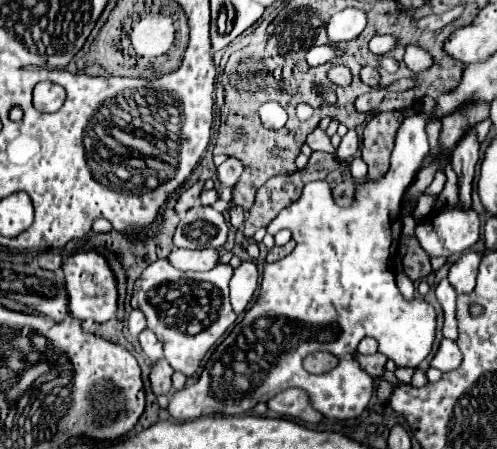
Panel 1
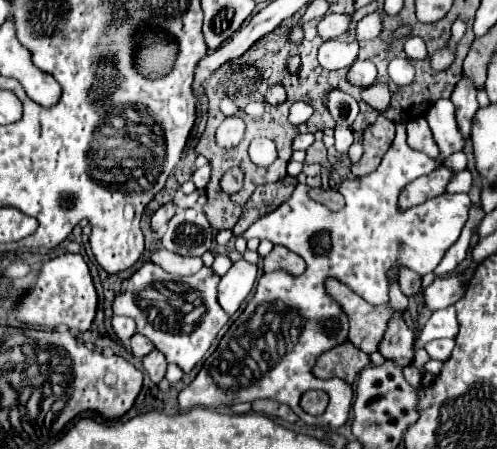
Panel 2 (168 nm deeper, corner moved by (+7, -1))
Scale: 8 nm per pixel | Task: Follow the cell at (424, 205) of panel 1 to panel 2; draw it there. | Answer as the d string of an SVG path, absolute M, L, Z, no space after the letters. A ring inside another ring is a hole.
M463 169L463 171L459 171L455 177L453 177L453 181L449 183L449 187L447 187L447 191L449 193L469 193L471 191L471 185L473 185L473 173L469 171L469 169Z

